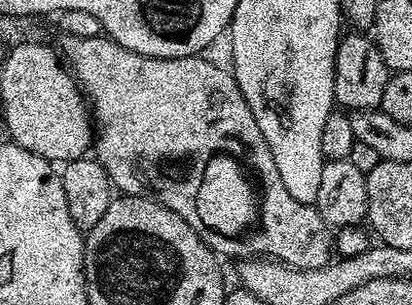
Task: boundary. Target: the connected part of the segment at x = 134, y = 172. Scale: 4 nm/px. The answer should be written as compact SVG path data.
M65 34L62 39L64 40L61 41L60 47L58 46L59 54L62 56L68 70L76 78L76 82L79 83L84 98L88 100L91 114L94 116L95 126L98 128L94 135L95 158L104 167L108 178L111 179L111 186L117 192L126 195L146 195L157 199L159 203L166 205L174 213L178 213L178 217L182 217L182 221L186 221L186 225L190 225L190 229L194 229L194 233L198 233L198 237L202 237L205 245L217 253L239 249L240 243L238 240L223 239L220 236L227 233L228 227L236 227L237 233L242 238L248 239L248 247L252 250L249 252L253 256L278 259L280 262L289 263L289 265L298 269L318 269L319 267L325 267L330 262L334 255L333 232L313 204L303 204L302 201L296 201L286 191L286 186L282 183L282 177L279 176L278 168L274 165L274 159L271 156L270 147L266 143L266 138L258 129L258 124L250 111L250 106L246 103L246 99L243 97L231 70L225 69L223 71L218 64L204 59L208 57L201 57L200 55L178 57L177 59L151 59L145 55L134 53L107 37L76 37Z

